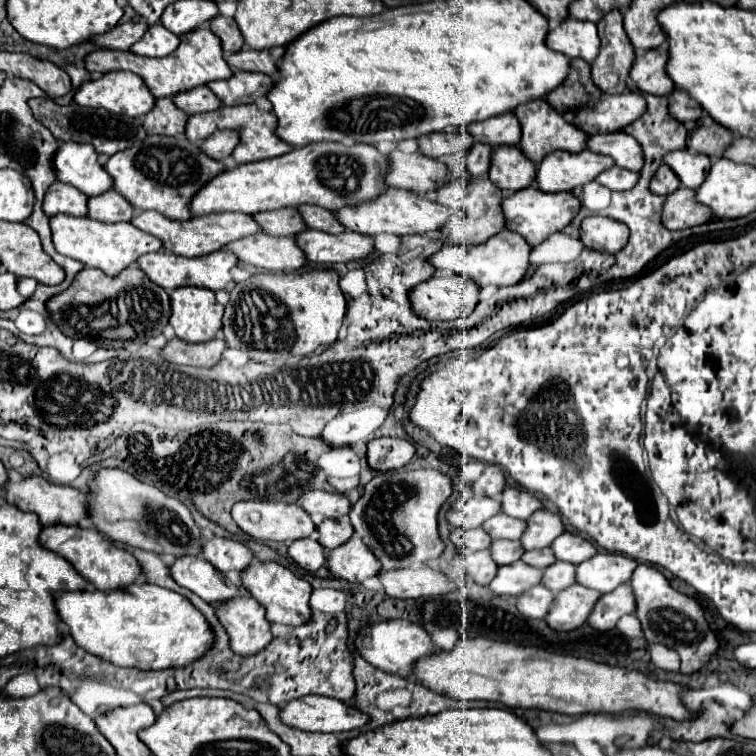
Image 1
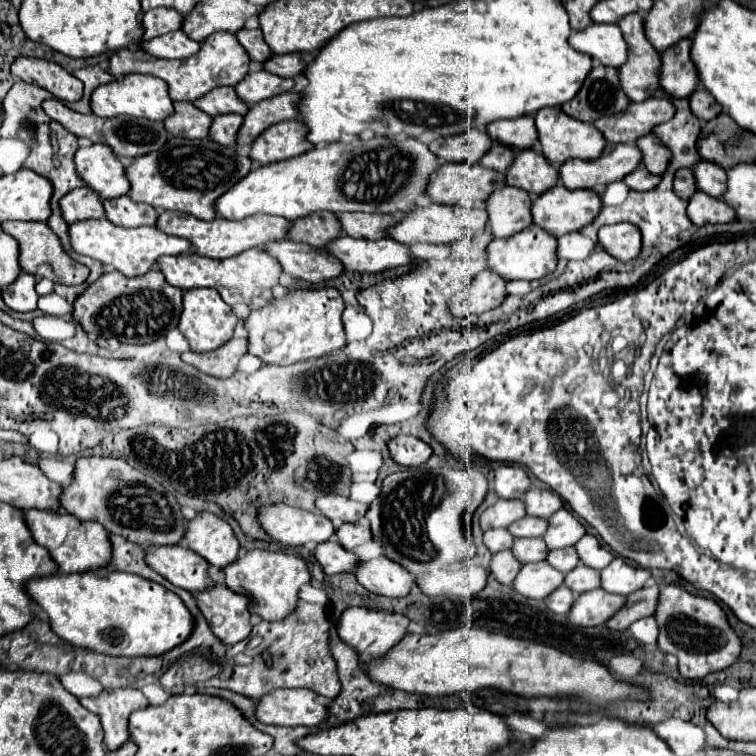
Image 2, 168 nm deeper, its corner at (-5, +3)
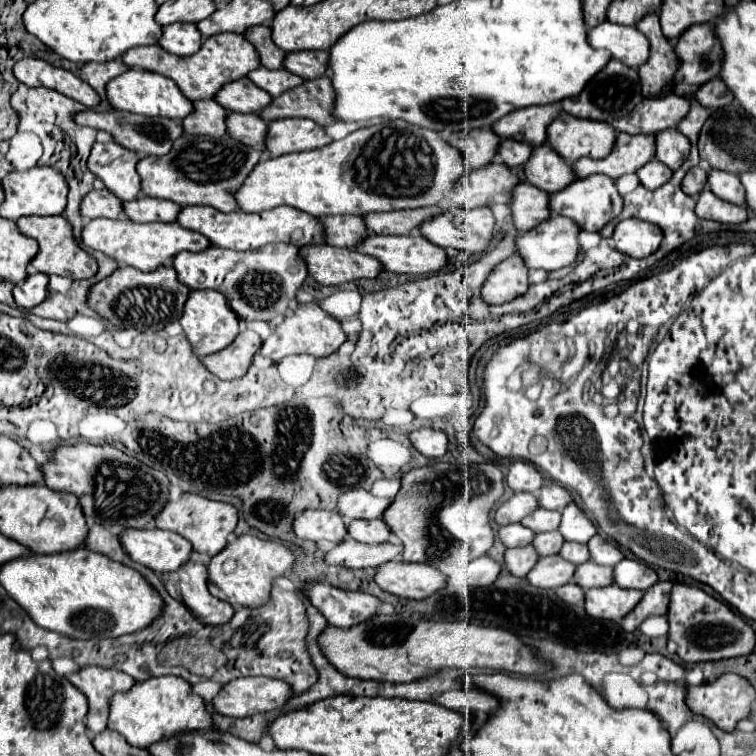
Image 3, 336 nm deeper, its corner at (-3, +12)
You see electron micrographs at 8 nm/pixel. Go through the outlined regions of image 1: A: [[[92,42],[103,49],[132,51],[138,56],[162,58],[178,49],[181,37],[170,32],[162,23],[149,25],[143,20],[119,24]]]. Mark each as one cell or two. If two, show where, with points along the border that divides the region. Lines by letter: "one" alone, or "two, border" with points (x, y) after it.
A: two, border (149, 25), (144, 35), (129, 50)

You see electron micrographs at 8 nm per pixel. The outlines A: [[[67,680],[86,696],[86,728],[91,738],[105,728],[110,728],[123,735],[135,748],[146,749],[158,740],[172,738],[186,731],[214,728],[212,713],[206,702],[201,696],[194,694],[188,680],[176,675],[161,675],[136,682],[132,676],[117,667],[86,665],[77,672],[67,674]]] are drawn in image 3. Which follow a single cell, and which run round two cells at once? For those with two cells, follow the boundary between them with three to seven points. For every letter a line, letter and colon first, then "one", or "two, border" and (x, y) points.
A: two, border (136, 683), (127, 690), (118, 691), (108, 701), (107, 727)

